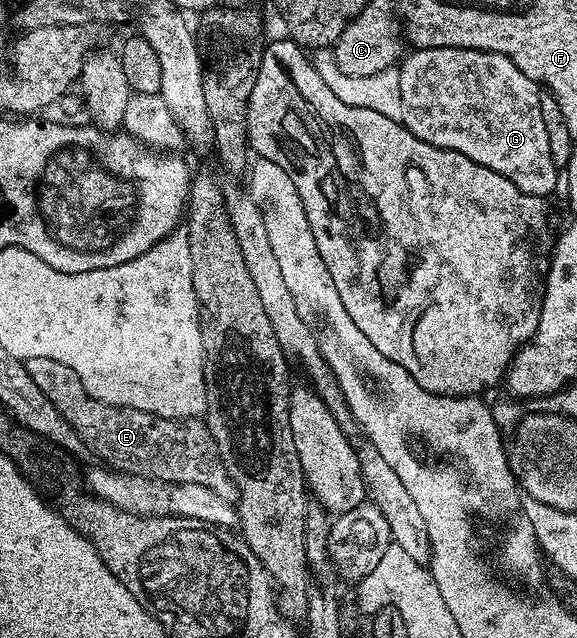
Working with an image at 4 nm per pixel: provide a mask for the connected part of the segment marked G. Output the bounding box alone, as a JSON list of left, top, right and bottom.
[398,48,561,197]

